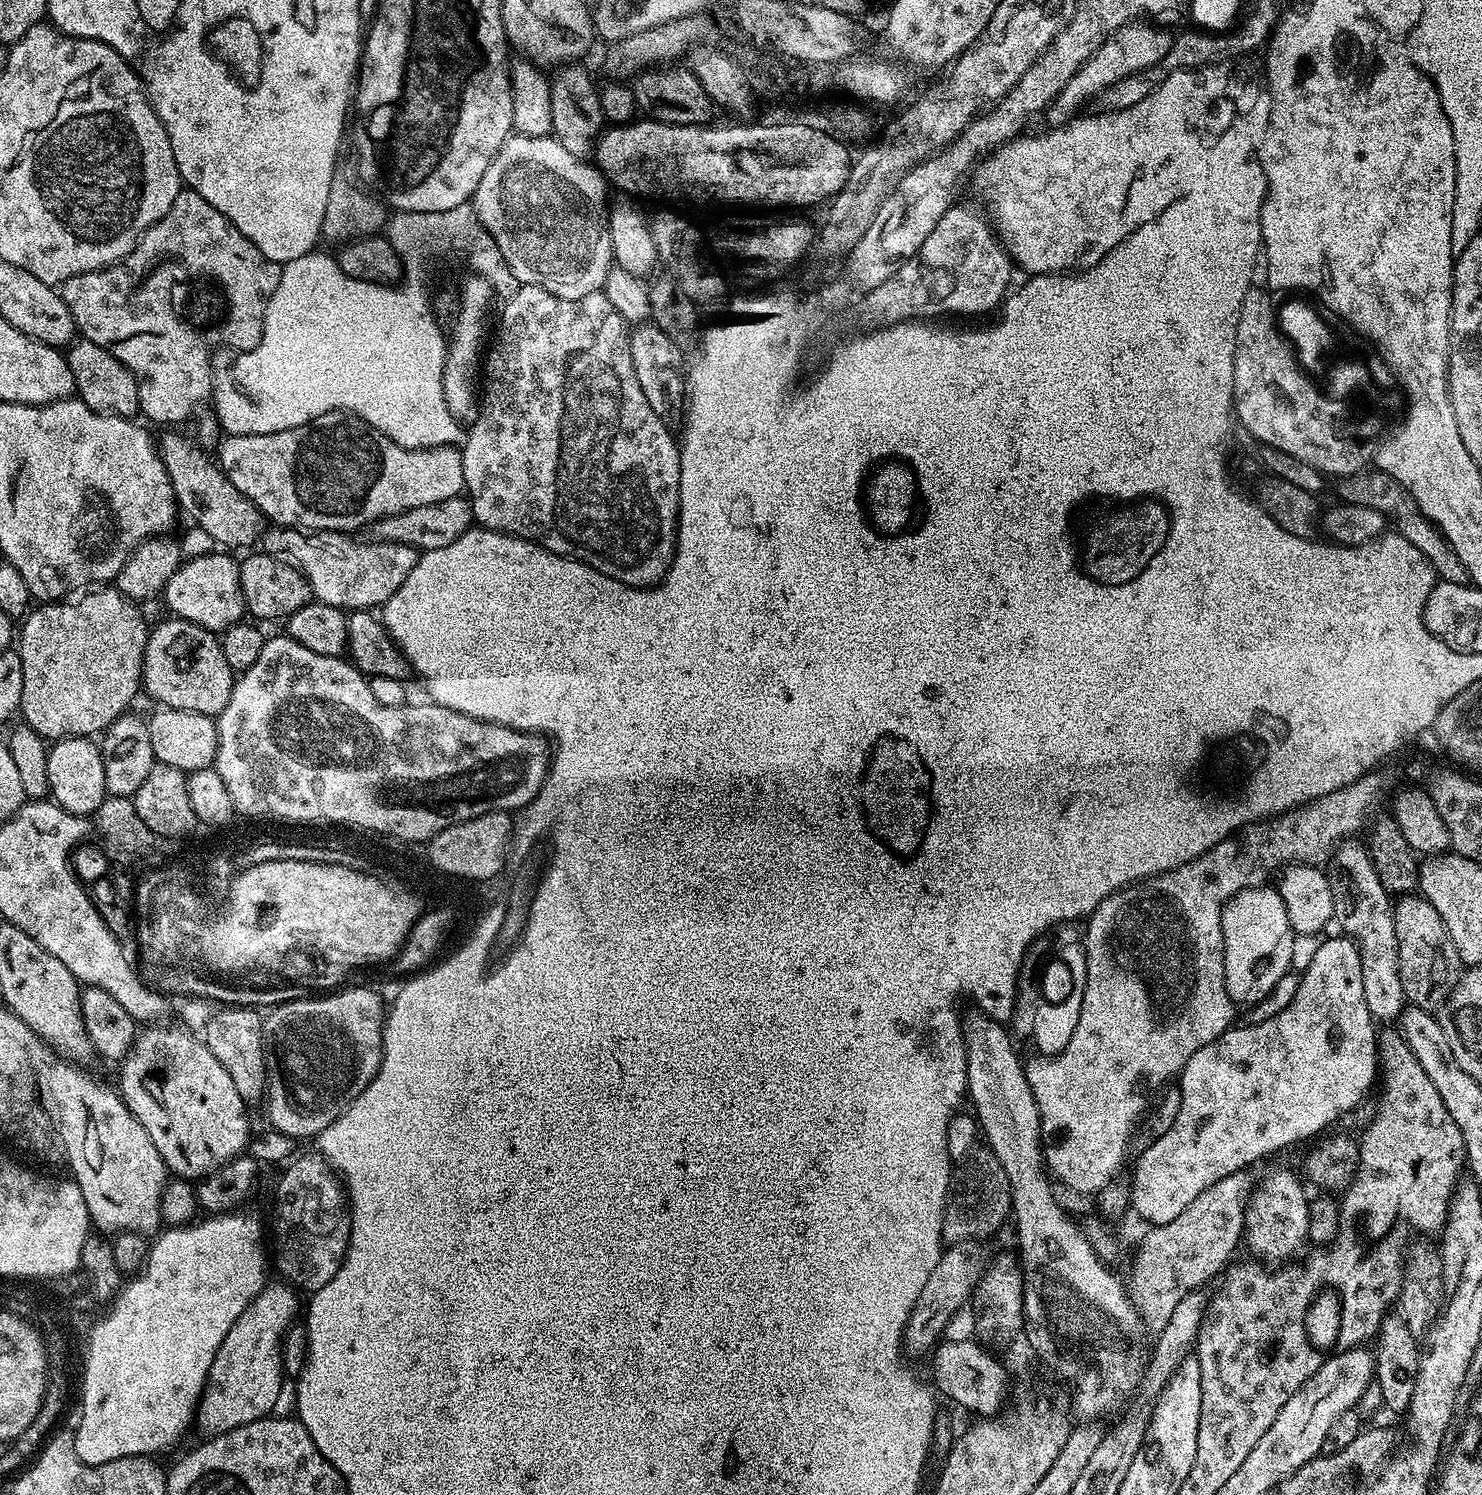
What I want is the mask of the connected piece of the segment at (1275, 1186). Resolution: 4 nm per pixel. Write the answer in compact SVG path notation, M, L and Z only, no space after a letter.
M1276 1168L1261 1184L1259 1181L1255 1185L1254 1191L1248 1197L1244 1214L1243 1239L1246 1244L1248 1240L1249 1246L1252 1247L1252 1252L1256 1255L1253 1257L1272 1266L1288 1262L1288 1259L1308 1240L1310 1200L1304 1197L1305 1185L1301 1177L1297 1176L1284 1168Z

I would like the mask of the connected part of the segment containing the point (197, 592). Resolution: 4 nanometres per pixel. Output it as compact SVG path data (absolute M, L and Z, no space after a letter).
M215 550L202 557L185 559L178 571L166 582L162 601L173 617L189 620L211 632L223 633L224 629L245 619L244 595L240 585L240 565L237 557L224 550Z

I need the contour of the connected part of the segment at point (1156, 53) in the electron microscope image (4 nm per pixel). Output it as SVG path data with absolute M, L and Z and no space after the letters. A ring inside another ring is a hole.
M1133 22L1124 28L1119 28L1114 35L1102 42L1102 46L1098 46L1098 50L1094 50L1094 54L1076 71L1074 78L1070 78L1070 82L1062 86L1055 100L1048 105L1046 117L1048 116L1049 125L1068 123L1083 109L1080 108L1083 104L1085 107L1106 86L1125 80L1128 76L1136 76L1140 72L1145 72L1147 68L1163 62L1167 51L1172 46L1173 33L1163 32L1162 29L1155 28L1152 24L1144 23L1148 22Z

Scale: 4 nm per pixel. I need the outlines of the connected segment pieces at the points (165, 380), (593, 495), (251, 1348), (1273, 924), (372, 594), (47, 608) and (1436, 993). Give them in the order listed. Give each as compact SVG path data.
M182 190L178 194L178 198L174 198L174 206L170 206L170 210L166 210L163 218L141 234L140 241L136 243L134 250L130 250L130 254L126 254L114 264L109 264L107 268L99 268L96 272L78 274L74 278L64 281L63 284L59 285L58 291L74 318L77 333L83 339L110 350L110 354L114 354L114 358L118 358L118 362L122 362L134 374L134 378L138 382L140 412L143 415L148 415L156 424L180 426L176 424L190 419L192 415L195 417L197 415L196 408L202 407L207 400L209 403L213 399L214 367L212 368L212 348L224 343L226 347L236 348L232 350L242 353L258 346L258 342L264 333L268 303L274 294L274 290L278 290L281 271L281 265L277 261L266 258L262 254L262 250L258 250L258 246L254 246L254 242L250 242L245 238L221 212L214 210L214 206L210 206L210 202L206 202L206 198L202 198L202 194L191 190Z
M521 284L518 292L505 299L502 305L504 313L500 316L496 337L493 340L491 337L482 360L480 413L467 429L460 453L466 496L472 502L473 521L481 528L532 540L559 556L583 560L602 574L632 588L659 585L672 566L672 557L676 555L676 530L680 510L680 450L677 441L672 441L667 426L660 421L663 420L661 413L653 412L648 405L646 394L638 382L629 325L603 291L587 294L580 301L566 301L550 294L541 286Z
M279 1283L263 1285L265 1288L249 1302L248 1309L237 1320L235 1317L229 1323L226 1338L222 1338L222 1346L218 1346L218 1354L214 1354L214 1362L208 1371L208 1383L200 1395L198 1411L194 1417L195 1427L197 1429L200 1427L205 1432L203 1434L205 1437L220 1436L238 1426L263 1420L275 1409L272 1407L280 1400L280 1387L283 1386L284 1380L286 1381L282 1345L289 1328L297 1319L296 1307L299 1306L301 1297L291 1283Z
M1265 882L1246 886L1234 894L1228 904L1228 931L1222 934L1225 958L1225 984L1236 1006L1255 1006L1278 986L1279 980L1293 967L1292 939L1294 933L1279 887Z
M272 526L262 537L263 551L299 570L312 587L319 603L345 610L379 609L406 582L418 559L417 549L398 542L382 542L371 538L351 540L342 532L301 530Z
M100 586L95 590L89 591L81 600L76 600L73 604L64 604L68 602L44 602L39 606L33 607L28 615L23 617L22 624L24 629L18 632L18 651L22 658L22 702L20 703L19 715L22 717L23 723L28 724L36 733L44 737L45 741L55 742L65 740L67 736L87 736L95 737L97 734L103 733L118 719L129 711L128 708L132 704L132 699L139 693L142 688L142 677L144 674L144 651L146 650L146 642L150 631L150 624L144 621L144 616L140 613L141 605L135 600L128 599L114 586Z
M1422 894L1399 897L1392 912L1394 930L1397 932L1398 977L1402 982L1405 1001L1418 1008L1431 1009L1432 1004L1439 1005L1445 999L1446 989L1453 979L1452 972L1448 969L1453 957L1450 955L1450 941L1442 922L1442 914L1438 914L1438 910L1434 910L1434 906Z

